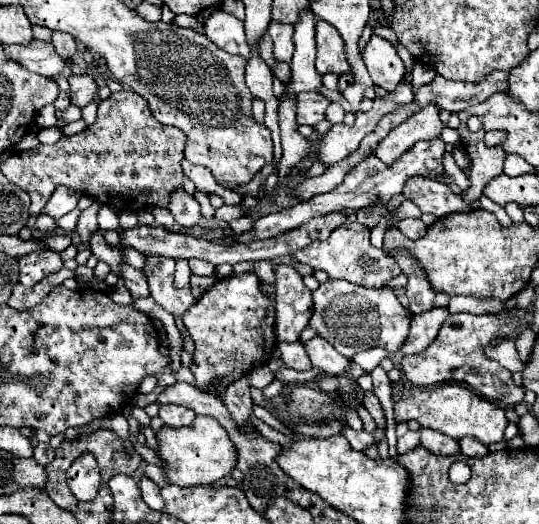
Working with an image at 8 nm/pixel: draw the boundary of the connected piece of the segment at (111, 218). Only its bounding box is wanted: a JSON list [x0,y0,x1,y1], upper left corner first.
[98,206,118,230]

